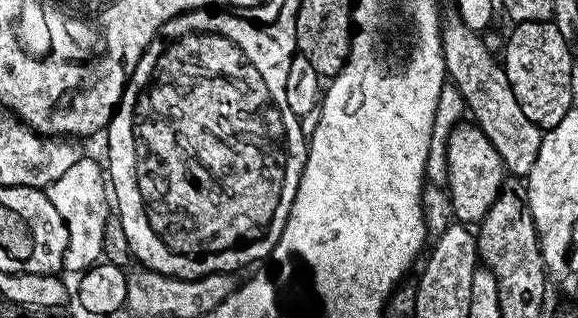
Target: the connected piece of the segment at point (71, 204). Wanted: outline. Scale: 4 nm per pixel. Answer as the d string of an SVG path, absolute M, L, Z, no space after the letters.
M84 155L79 161L72 163L72 167L68 167L68 171L60 175L60 179L47 185L44 192L52 207L60 211L64 227L68 227L68 247L64 251L62 269L81 275L103 260L104 223L112 215L112 205L108 200L108 181L104 176L103 166L101 169L90 155Z

